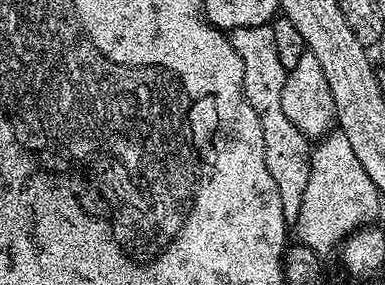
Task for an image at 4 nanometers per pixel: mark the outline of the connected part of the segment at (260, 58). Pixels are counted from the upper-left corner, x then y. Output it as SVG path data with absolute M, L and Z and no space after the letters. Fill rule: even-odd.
M269 24L235 28L229 34L229 43L235 48L235 52L239 52L243 60L243 88L263 128L263 152L267 172L271 172L271 180L275 180L275 189L279 191L285 225L289 228L296 227L299 207L303 204L303 191L307 188L311 142L302 130L295 128L295 124L287 120L283 112L283 84L287 72L278 54L275 53L275 32Z

